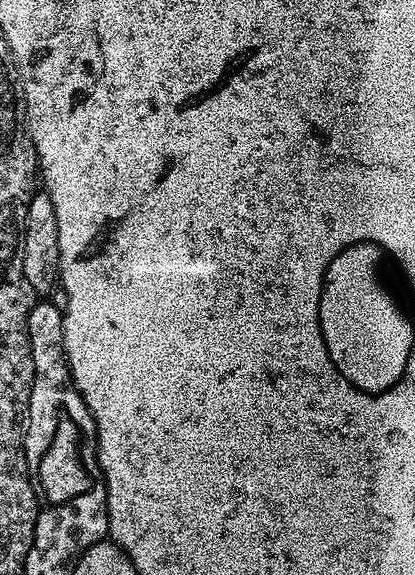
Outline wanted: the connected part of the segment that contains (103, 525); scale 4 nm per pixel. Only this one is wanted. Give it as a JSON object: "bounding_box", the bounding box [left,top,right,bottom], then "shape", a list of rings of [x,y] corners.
{"bounding_box":[27,301,109,550],"shape":[[[49,301],[39,302],[43,303],[32,304],[31,313],[27,317],[27,333],[33,362],[33,385],[29,393],[27,425],[35,425],[35,419],[39,419],[39,391],[45,391],[45,395],[57,395],[59,403],[67,407],[69,415],[73,415],[69,419],[69,425],[79,425],[79,449],[89,449],[91,463],[83,464],[87,465],[87,483],[83,484],[83,493],[73,493],[71,497],[59,501],[51,501],[51,497],[44,499],[47,505],[42,506],[37,513],[40,520],[37,543],[77,543],[77,547],[85,550],[85,543],[90,546],[93,542],[100,542],[109,533],[105,481],[101,477],[101,466],[97,464],[97,430],[83,397],[73,387],[73,378],[69,376],[69,366],[63,349],[62,308],[58,304],[56,307],[53,303],[45,303]]]}

